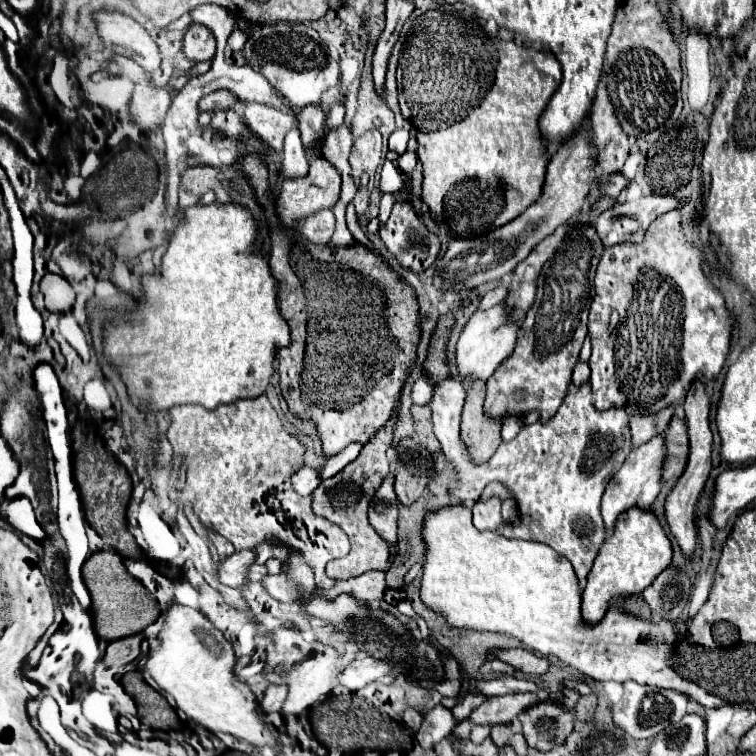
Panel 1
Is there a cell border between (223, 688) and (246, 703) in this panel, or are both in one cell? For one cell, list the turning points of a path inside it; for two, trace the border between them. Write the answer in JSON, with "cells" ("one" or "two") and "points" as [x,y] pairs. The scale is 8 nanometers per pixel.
{"cells":"one","points":[[235,697]]}

